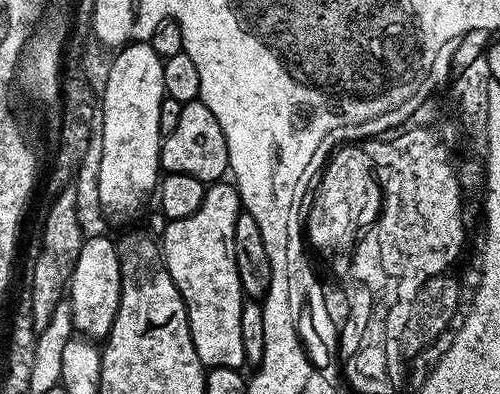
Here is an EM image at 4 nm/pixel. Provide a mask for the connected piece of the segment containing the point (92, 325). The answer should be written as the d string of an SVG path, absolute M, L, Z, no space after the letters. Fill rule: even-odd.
M89 236L74 263L72 280L66 290L67 300L72 307L72 318L76 329L92 339L107 338L110 327L116 318L120 302L120 268L116 254L116 242L110 236Z

